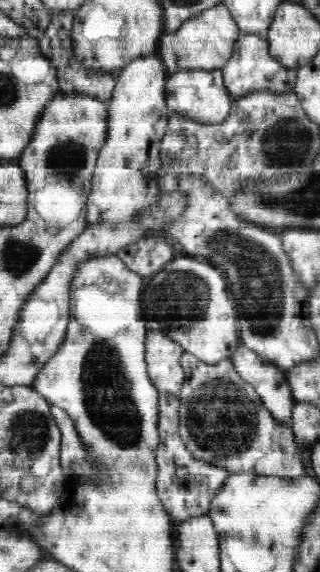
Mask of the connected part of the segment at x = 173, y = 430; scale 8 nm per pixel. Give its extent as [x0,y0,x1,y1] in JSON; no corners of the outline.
[156,393,231,523]

